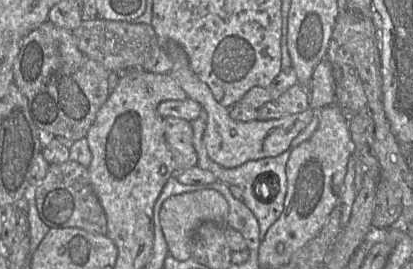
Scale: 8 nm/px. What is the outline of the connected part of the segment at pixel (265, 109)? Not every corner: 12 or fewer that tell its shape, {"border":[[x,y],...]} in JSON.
{"border":[[296,83],[257,111],[258,120],[279,119],[310,107],[307,87]]}

